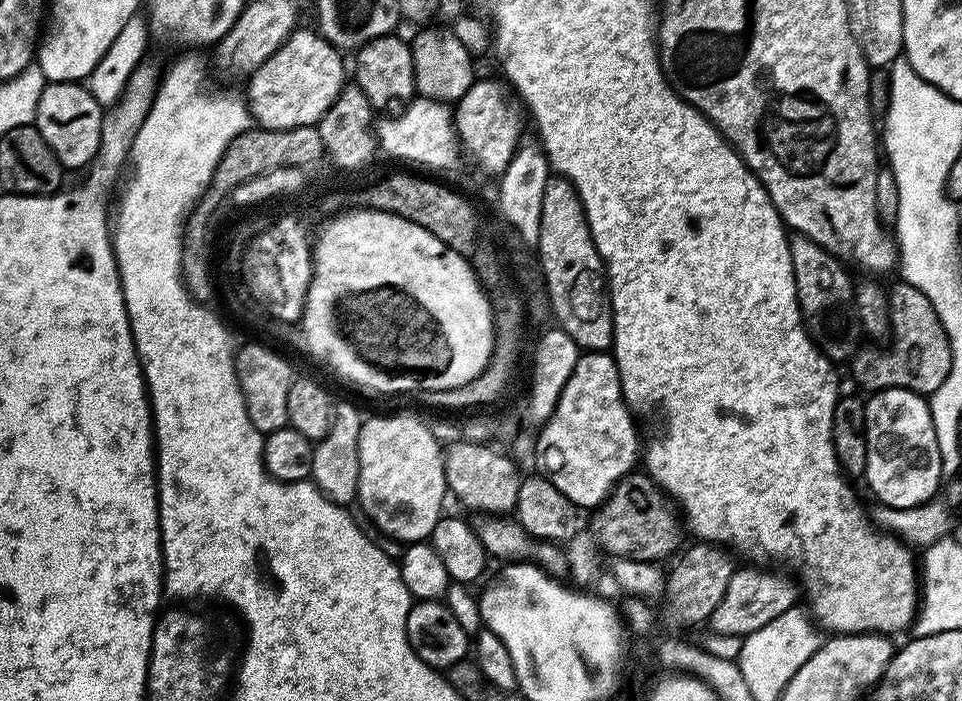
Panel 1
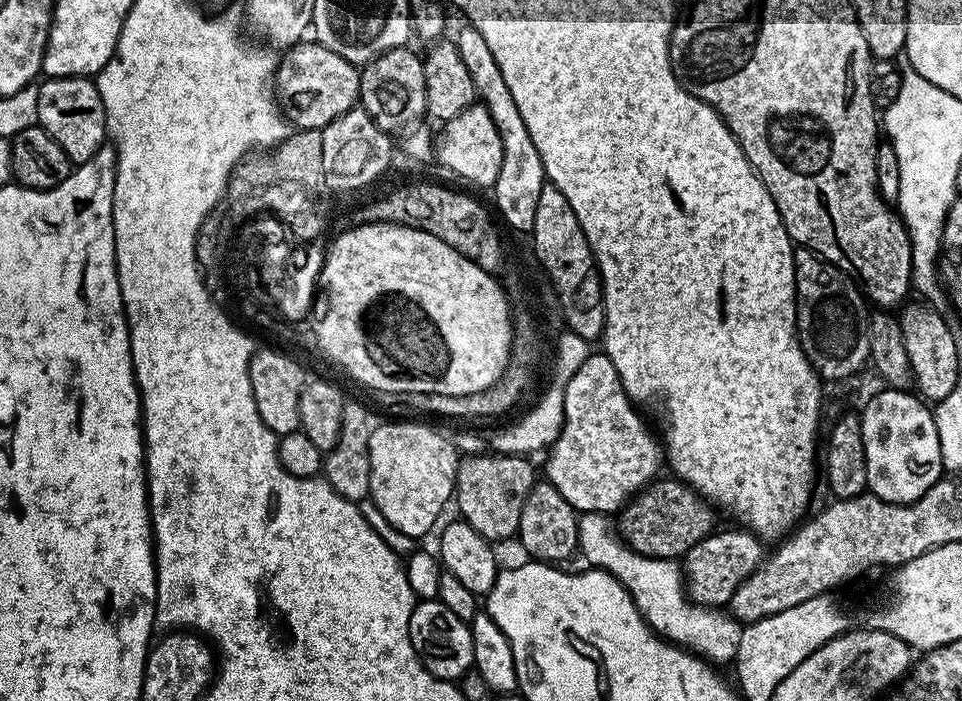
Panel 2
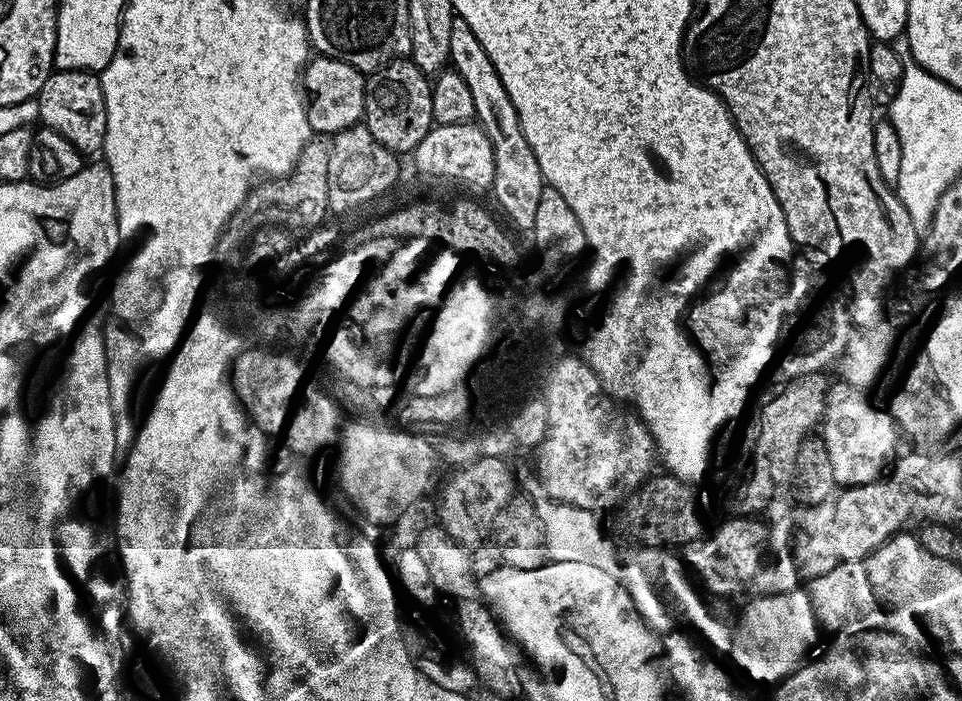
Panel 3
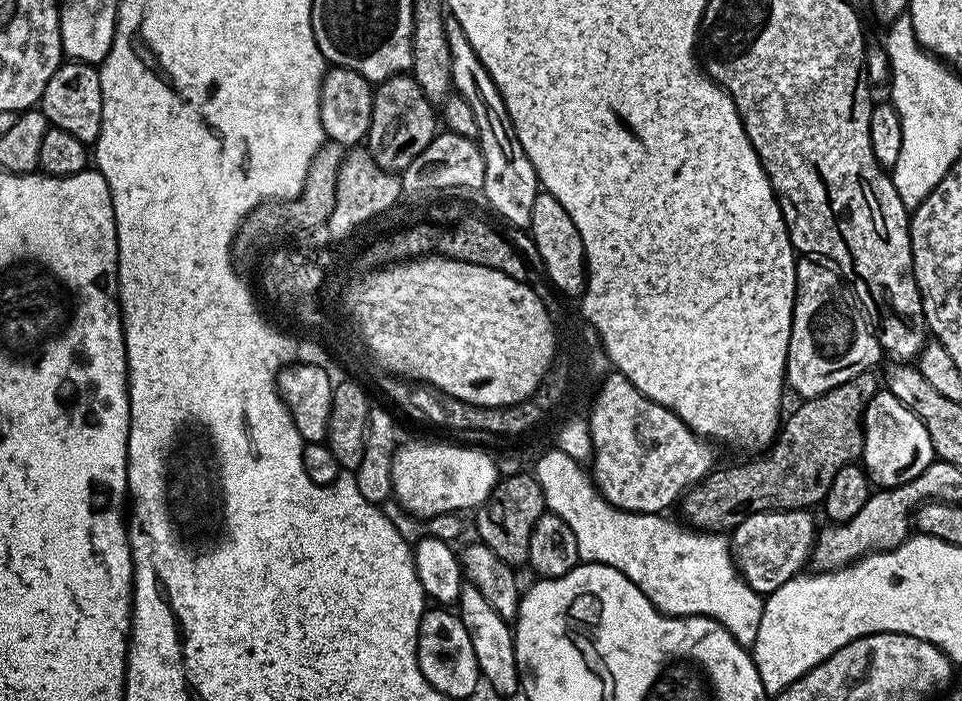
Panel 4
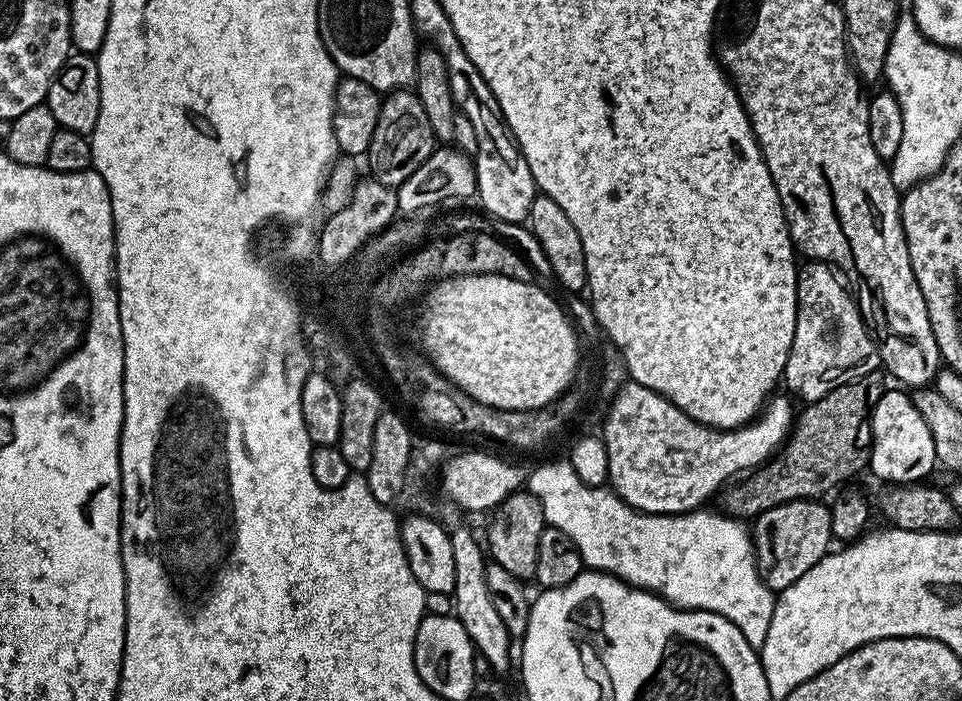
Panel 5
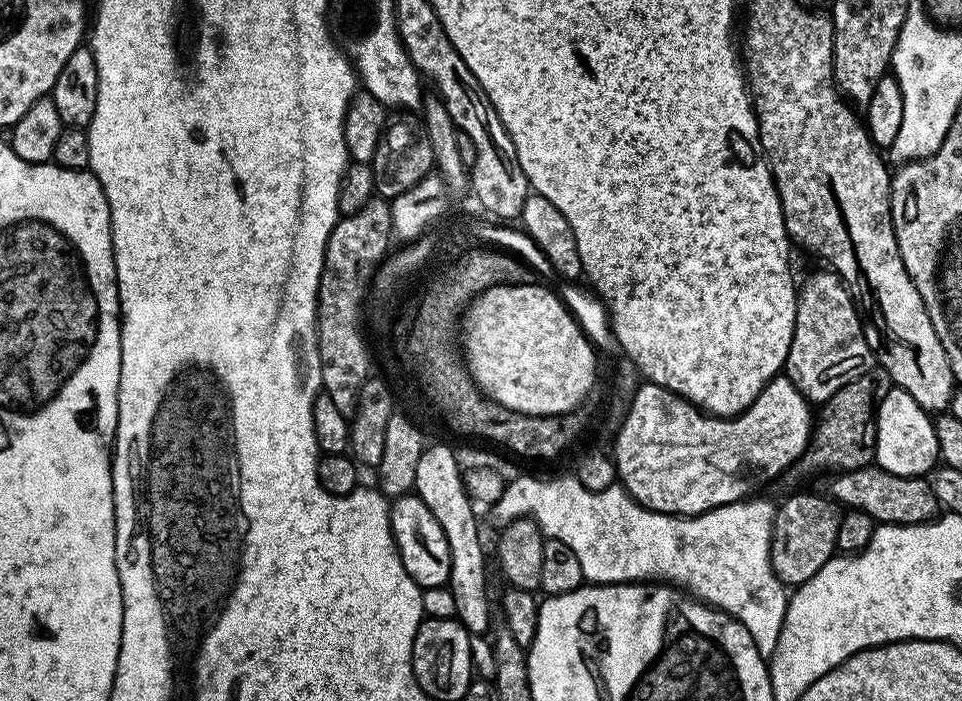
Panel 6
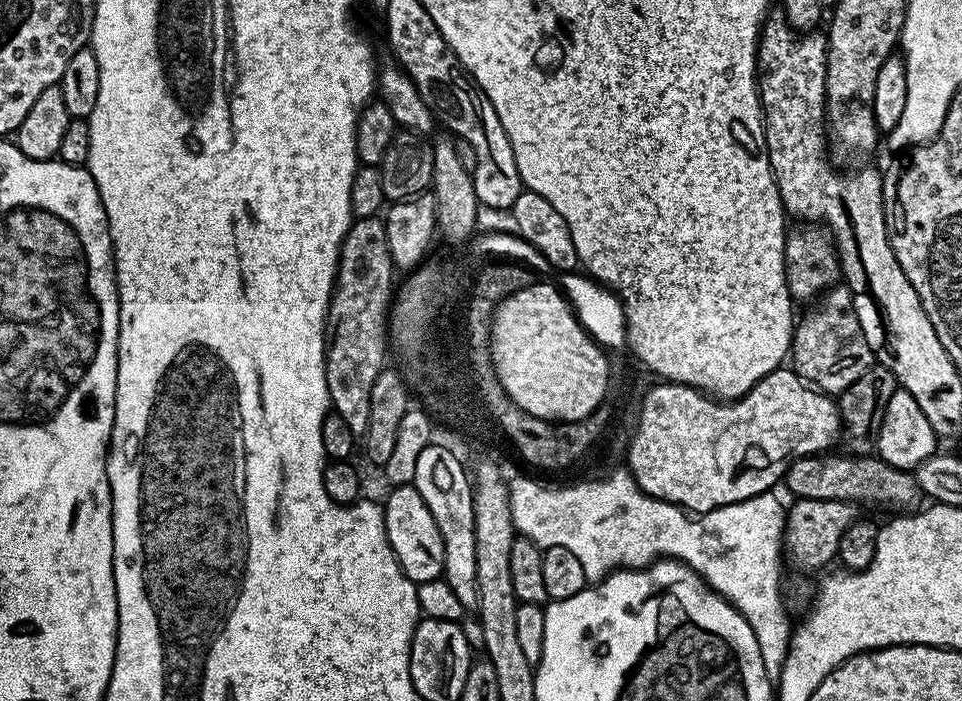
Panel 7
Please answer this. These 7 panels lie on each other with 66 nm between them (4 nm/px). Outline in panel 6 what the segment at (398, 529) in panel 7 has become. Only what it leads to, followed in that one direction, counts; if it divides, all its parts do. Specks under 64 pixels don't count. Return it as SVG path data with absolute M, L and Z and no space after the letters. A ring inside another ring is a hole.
M415 494L395 497L390 504L390 522L392 537L396 540L402 566L406 566L406 574L410 574L422 590L445 587L450 578L450 546L446 546L446 534L442 534L438 518L430 514L430 506L426 506L426 502Z

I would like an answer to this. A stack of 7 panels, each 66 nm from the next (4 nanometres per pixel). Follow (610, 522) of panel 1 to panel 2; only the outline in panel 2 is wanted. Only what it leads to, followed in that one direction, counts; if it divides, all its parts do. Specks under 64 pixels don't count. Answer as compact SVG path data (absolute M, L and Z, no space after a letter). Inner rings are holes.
M653 479L643 490L635 493L632 499L618 513L618 532L623 543L639 555L652 559L668 559L679 561L702 538L717 531L717 509L709 504L693 488L682 480Z

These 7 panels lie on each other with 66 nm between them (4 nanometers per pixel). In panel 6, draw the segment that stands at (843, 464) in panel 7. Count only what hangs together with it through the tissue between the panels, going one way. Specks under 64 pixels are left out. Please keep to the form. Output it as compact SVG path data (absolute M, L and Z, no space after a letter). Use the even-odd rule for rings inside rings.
M875 464L858 470L837 473L831 480L829 495L843 507L866 512L881 524L924 524L939 515L940 507L933 494L931 481L925 477L890 474Z

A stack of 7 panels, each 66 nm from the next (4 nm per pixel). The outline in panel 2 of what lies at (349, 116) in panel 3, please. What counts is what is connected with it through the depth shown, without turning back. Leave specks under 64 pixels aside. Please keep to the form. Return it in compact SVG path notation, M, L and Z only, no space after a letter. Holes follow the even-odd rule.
M301 42L283 53L276 69L274 88L287 119L297 129L322 129L334 122L334 118L346 114L346 110L357 107L360 99L360 68L334 54L334 50L326 46Z

